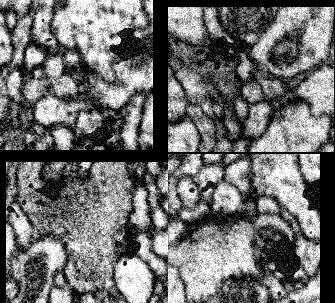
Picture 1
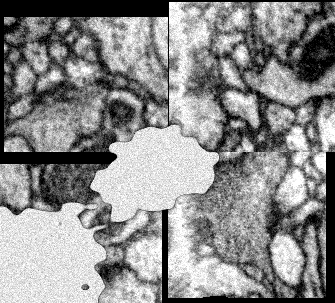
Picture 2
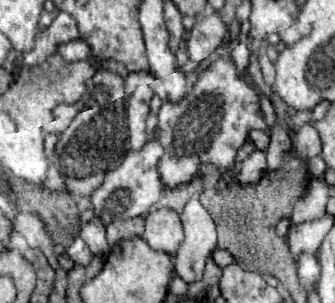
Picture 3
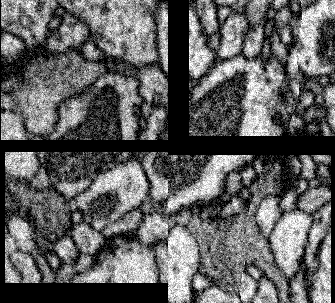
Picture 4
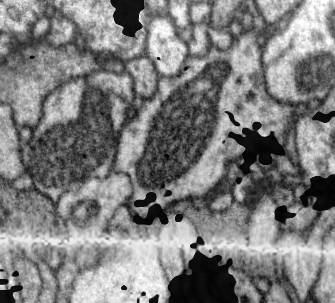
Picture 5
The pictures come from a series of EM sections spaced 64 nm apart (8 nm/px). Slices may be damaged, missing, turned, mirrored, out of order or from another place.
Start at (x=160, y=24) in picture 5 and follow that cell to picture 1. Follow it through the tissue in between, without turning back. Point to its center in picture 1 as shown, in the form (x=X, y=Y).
(x=313, y=163)

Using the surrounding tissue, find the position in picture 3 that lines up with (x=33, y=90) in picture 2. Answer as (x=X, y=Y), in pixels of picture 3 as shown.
(x=17, y=68)

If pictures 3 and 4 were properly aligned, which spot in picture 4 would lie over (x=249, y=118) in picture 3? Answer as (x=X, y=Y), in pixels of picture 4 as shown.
(x=257, y=122)

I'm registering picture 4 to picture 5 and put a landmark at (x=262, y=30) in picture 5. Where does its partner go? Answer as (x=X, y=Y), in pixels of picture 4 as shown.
(x=292, y=30)

